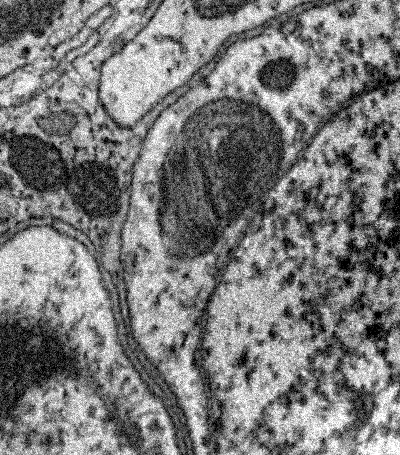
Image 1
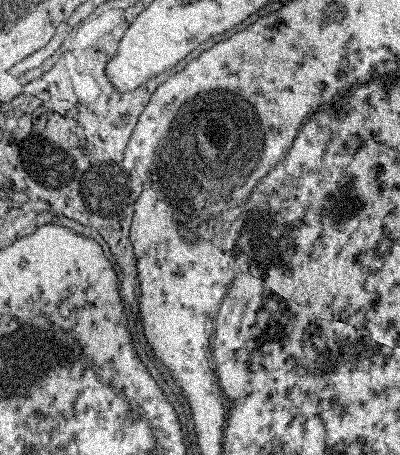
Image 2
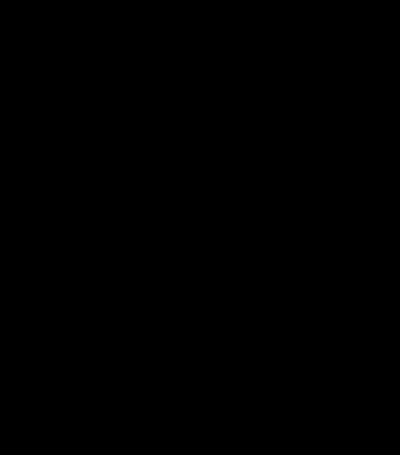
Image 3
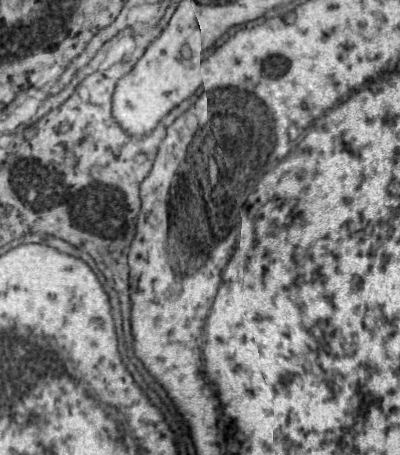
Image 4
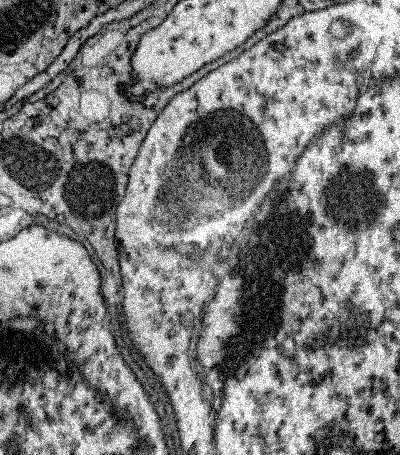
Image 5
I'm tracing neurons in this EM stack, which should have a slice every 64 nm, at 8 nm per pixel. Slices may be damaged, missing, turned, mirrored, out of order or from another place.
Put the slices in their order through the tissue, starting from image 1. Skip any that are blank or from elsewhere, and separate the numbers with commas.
1, 4, 2, 5

